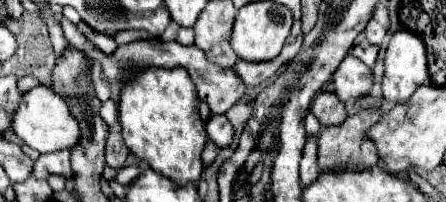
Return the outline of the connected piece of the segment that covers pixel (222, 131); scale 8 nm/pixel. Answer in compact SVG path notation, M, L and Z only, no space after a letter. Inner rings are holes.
M212 116L212 118L206 122L206 132L208 132L208 138L210 138L218 148L230 146L230 142L232 142L232 138L234 138L234 128L232 128L232 124L228 122L226 116Z

